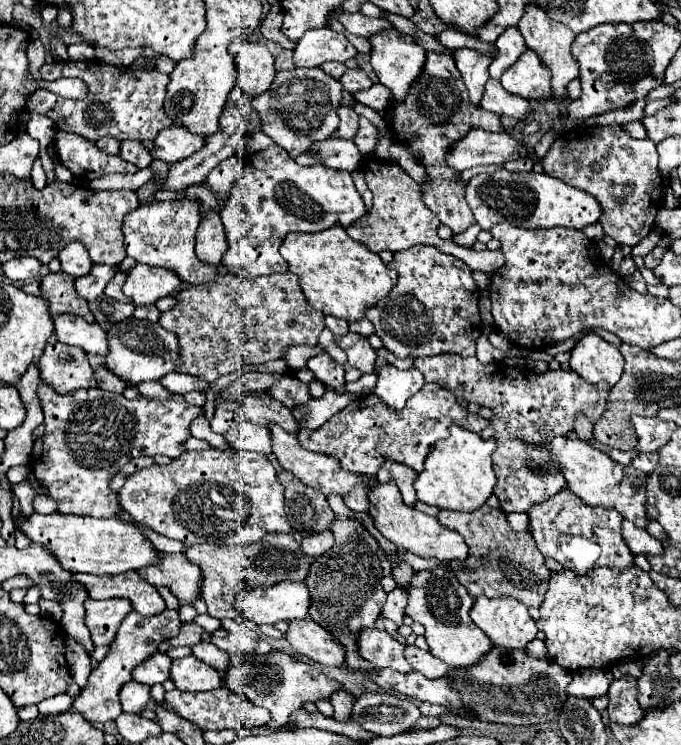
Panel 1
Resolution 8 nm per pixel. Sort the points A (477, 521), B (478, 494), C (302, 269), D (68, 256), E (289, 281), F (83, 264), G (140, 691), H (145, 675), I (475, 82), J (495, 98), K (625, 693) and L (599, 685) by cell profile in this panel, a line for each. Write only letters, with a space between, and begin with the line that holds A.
A
B
C
D F
E
G
H
I
J
K
L

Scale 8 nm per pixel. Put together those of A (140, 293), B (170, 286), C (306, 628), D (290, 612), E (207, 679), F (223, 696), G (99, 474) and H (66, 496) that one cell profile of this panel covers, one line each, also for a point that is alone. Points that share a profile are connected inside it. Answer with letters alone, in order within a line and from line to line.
A B
C
D
E
F
G H

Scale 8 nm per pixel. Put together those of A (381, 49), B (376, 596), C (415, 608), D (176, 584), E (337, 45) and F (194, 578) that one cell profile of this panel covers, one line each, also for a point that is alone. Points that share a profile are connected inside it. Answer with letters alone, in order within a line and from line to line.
A
B
C
D F
E

